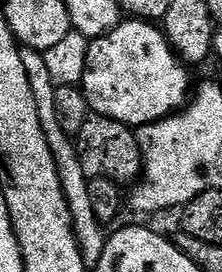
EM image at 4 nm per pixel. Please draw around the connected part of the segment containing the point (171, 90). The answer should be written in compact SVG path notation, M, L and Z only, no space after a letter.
M122 20L111 32L88 43L85 70L82 73L79 89L88 109L94 115L122 122L124 126L130 128L140 128L149 125L150 122L157 122L160 118L167 118L186 105L191 94L190 67L182 64L170 49L164 33L153 26L156 25L149 20Z

